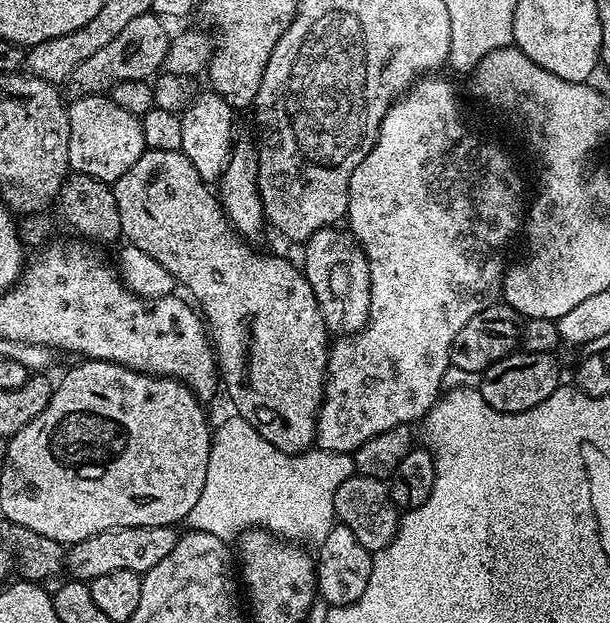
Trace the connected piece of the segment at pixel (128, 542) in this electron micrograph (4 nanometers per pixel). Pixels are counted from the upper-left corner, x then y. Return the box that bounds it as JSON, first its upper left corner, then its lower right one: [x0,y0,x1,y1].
[67,525,179,581]

